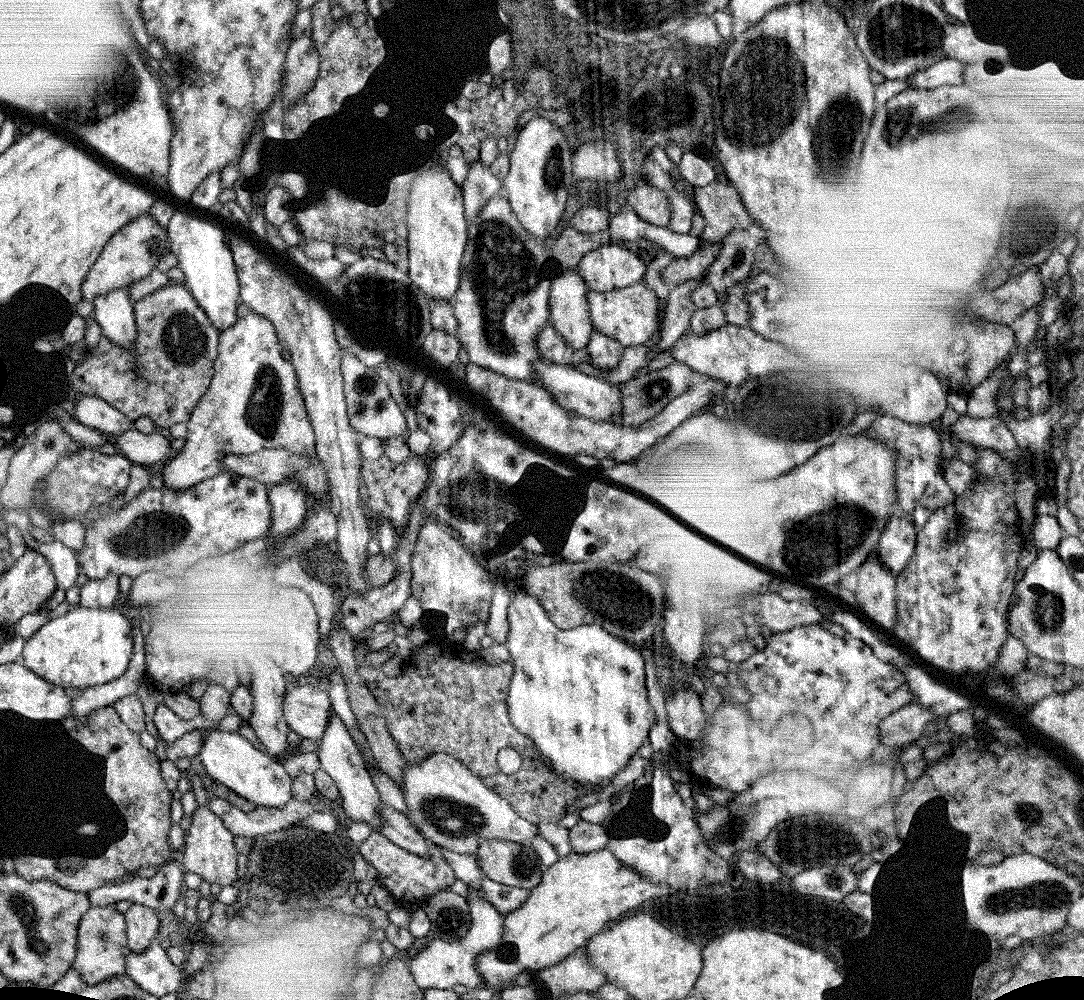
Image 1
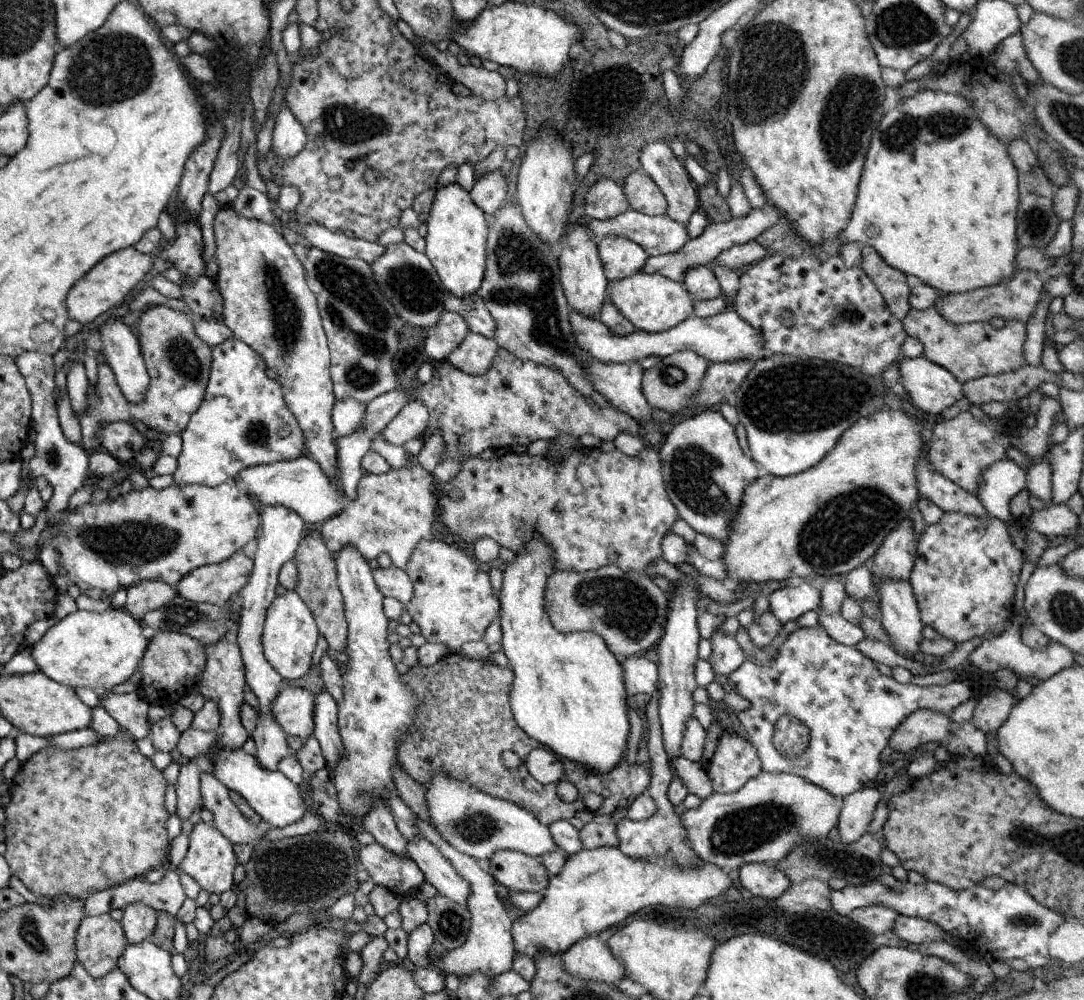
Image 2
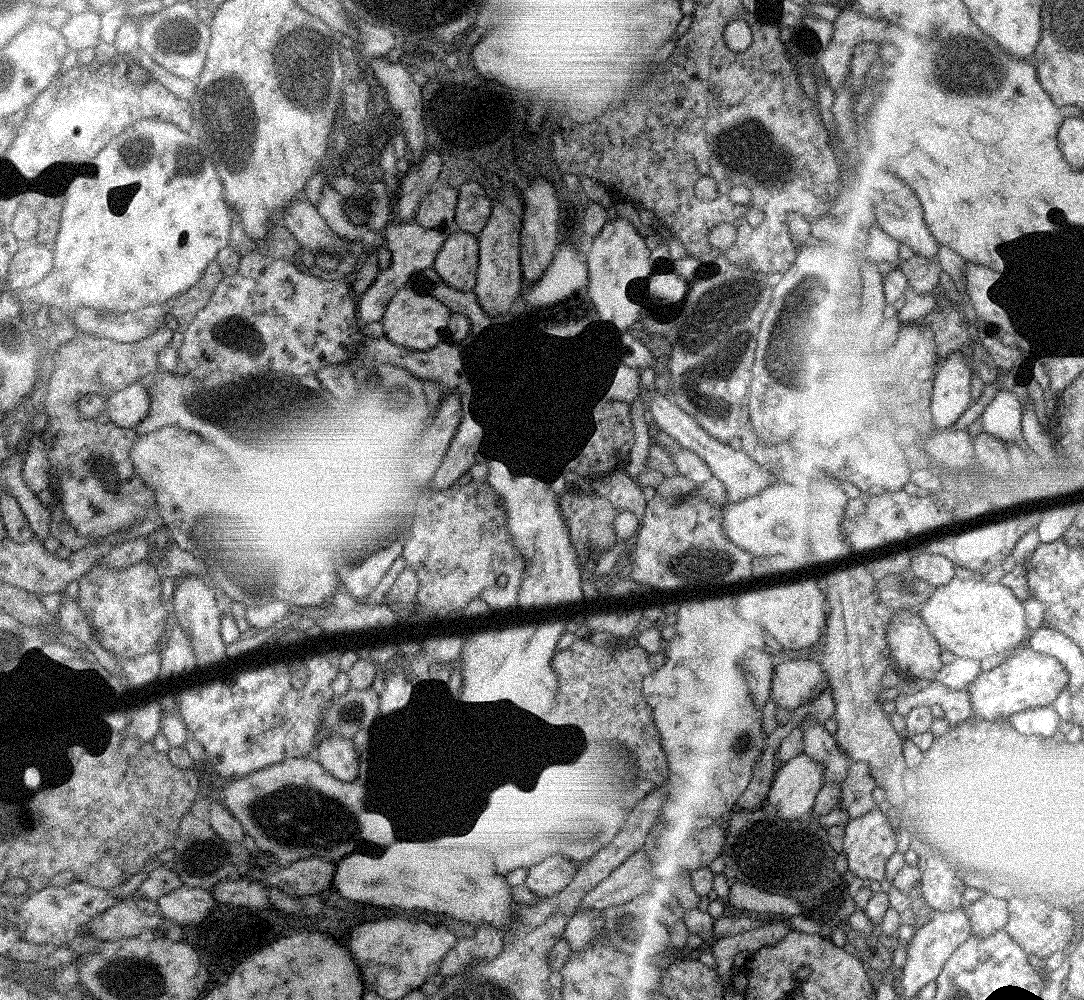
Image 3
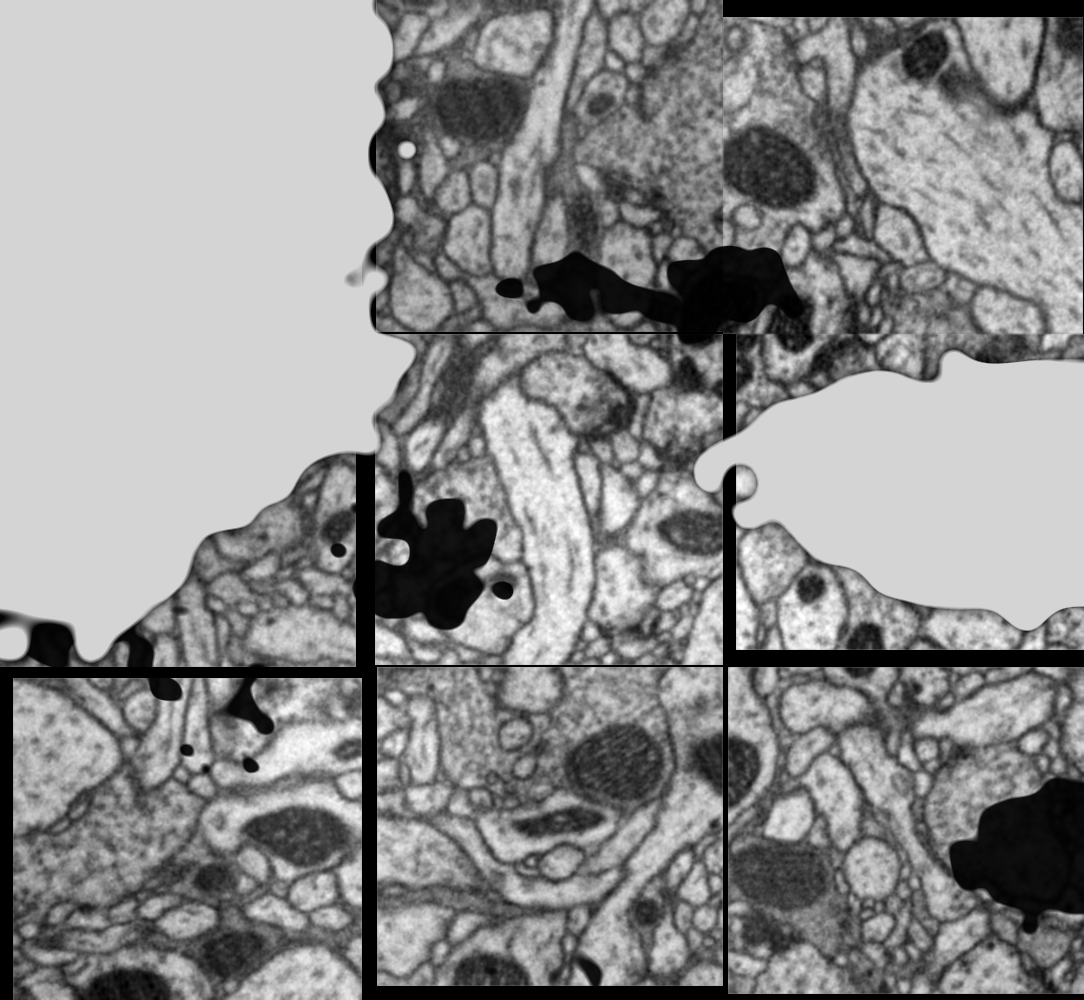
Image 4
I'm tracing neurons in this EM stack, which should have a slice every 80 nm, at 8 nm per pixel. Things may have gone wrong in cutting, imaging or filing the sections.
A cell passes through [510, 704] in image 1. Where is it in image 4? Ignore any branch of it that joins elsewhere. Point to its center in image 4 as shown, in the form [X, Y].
[534, 451]

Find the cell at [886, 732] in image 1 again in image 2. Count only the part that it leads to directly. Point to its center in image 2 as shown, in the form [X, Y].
[930, 726]

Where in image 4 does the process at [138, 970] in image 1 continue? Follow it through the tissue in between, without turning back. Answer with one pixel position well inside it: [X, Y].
[956, 939]

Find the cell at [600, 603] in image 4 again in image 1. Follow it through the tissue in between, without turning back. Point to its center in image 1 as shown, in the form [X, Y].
[452, 592]

